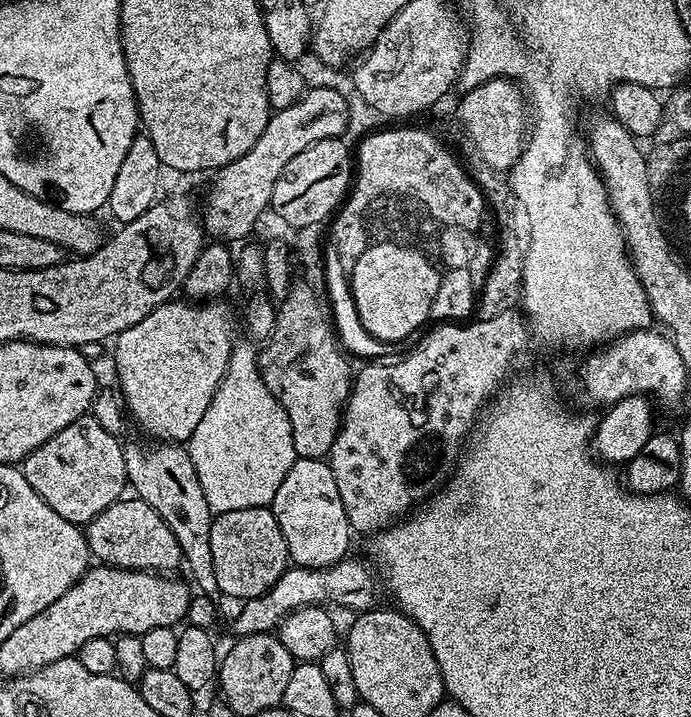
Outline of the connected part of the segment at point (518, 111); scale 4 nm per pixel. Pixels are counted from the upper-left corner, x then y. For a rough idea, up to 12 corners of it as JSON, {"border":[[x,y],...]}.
{"border":[[507,78],[467,89],[458,152],[500,227],[474,311],[520,300],[530,218],[510,173],[530,105]]}

